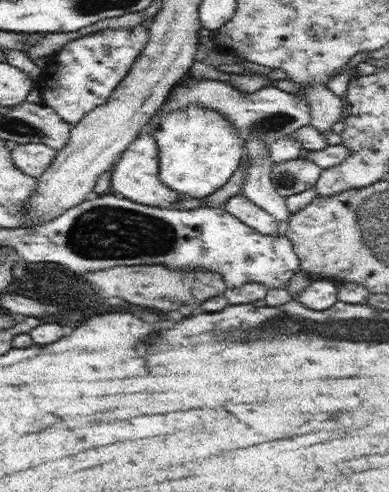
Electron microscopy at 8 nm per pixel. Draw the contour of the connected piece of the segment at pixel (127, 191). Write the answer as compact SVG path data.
M139 135L121 153L119 161L111 169L111 189L113 189L113 195L119 199L129 199L133 203L147 205L147 207L159 207L159 209L169 209L181 199L179 193L169 189L159 179L159 147L151 135Z

